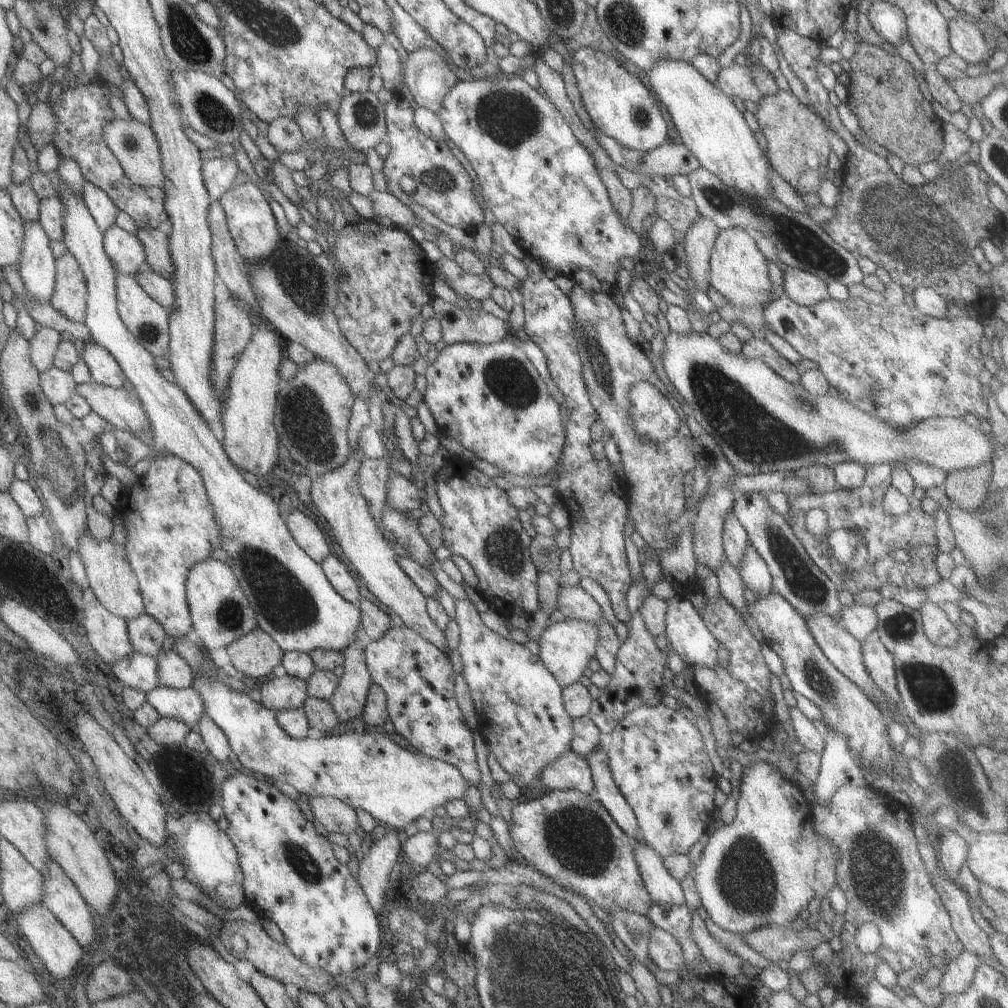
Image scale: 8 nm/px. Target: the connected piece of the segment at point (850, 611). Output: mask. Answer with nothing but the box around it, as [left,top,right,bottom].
[839,603,877,642]

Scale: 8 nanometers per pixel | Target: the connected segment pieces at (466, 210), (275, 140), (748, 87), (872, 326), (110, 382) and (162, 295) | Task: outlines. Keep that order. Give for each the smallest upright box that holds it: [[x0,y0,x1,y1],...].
[[382,93,484,231],[268,116,304,152],[714,61,763,105],[762,295,989,432],[80,341,126,389],[133,267,176,311]]

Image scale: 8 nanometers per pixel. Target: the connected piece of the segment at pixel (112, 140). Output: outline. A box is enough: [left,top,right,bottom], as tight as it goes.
[104,117,164,188]

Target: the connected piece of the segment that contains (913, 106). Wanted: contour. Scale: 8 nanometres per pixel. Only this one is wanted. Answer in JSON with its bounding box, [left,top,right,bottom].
[848,34,943,167]

